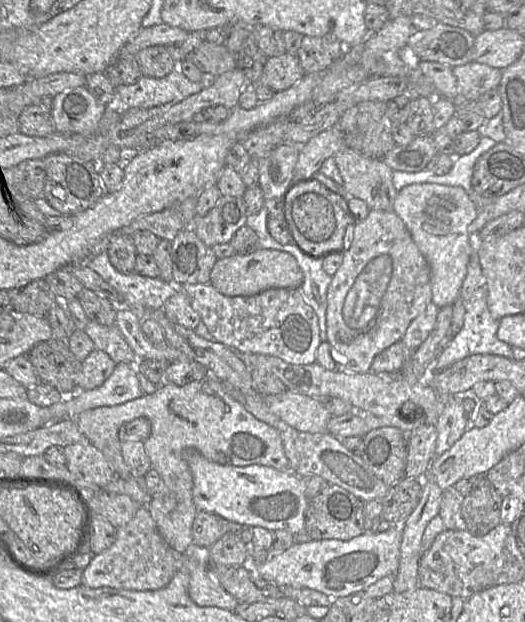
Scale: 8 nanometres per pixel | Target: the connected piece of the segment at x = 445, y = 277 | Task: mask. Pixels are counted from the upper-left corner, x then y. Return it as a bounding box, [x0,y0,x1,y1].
[393,183,477,308]

